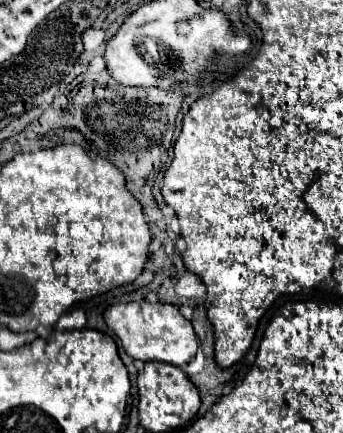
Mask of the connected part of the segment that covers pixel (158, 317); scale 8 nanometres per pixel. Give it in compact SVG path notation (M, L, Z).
M146 301L118 303L104 311L104 321L118 335L124 351L132 359L164 361L164 363L172 363L180 367L188 363L198 351L196 333L192 329L192 323L180 315L176 305L170 305L170 303L154 303L154 305Z

